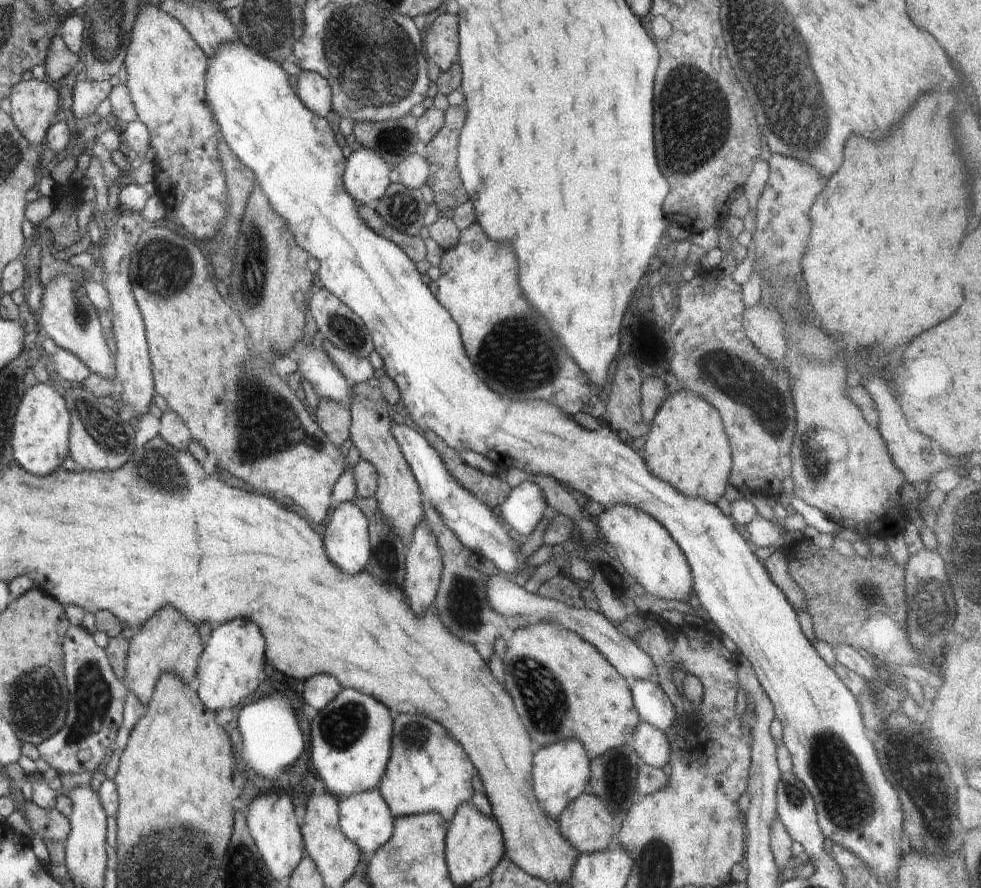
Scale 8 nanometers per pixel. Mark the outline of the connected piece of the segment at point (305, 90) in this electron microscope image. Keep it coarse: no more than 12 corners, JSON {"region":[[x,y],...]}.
{"region":[[302,71],[295,92],[312,113],[326,119],[330,84]]}

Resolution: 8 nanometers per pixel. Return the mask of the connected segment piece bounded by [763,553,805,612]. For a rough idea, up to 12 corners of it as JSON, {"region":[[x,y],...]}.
{"region":[[770,556],[763,563],[770,579],[796,610],[805,595],[790,577],[788,557]]}

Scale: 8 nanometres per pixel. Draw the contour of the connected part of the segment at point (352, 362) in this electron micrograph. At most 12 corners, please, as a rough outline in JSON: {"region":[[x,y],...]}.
{"region":[[327,340],[322,348],[352,385],[377,375],[367,357]]}

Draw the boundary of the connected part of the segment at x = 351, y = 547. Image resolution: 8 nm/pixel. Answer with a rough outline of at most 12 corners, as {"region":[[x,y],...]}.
{"region":[[353,502],[330,516],[322,536],[342,572],[369,564],[368,517]]}

